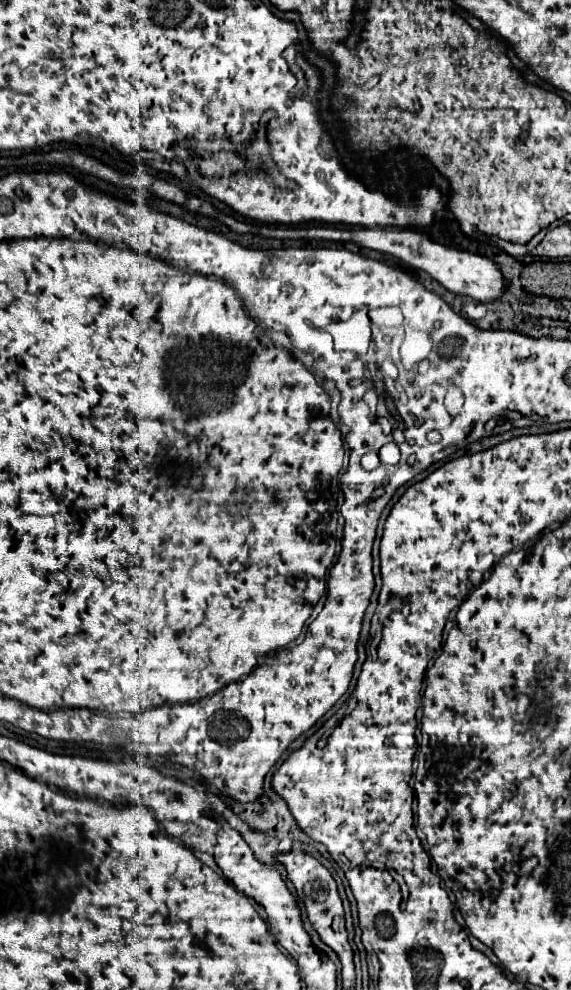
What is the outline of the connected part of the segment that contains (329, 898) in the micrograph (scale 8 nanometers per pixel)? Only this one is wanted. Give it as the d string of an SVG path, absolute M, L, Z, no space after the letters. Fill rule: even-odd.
M300 849L298 851L288 851L288 853L278 853L276 859L280 863L284 863L286 873L288 873L288 879L294 883L298 897L304 901L308 919L314 925L314 929L318 931L320 939L328 947L332 947L336 951L336 955L338 955L338 959L342 963L342 973L354 973L352 947L350 947L348 933L346 933L346 927L344 927L344 907L342 907L342 899L338 895L336 883L334 883L332 875L328 873L328 869L322 867L314 857L310 857L308 853L300 851ZM300 855L304 855L304 857L300 859ZM298 861L302 861L302 863L298 863Z

